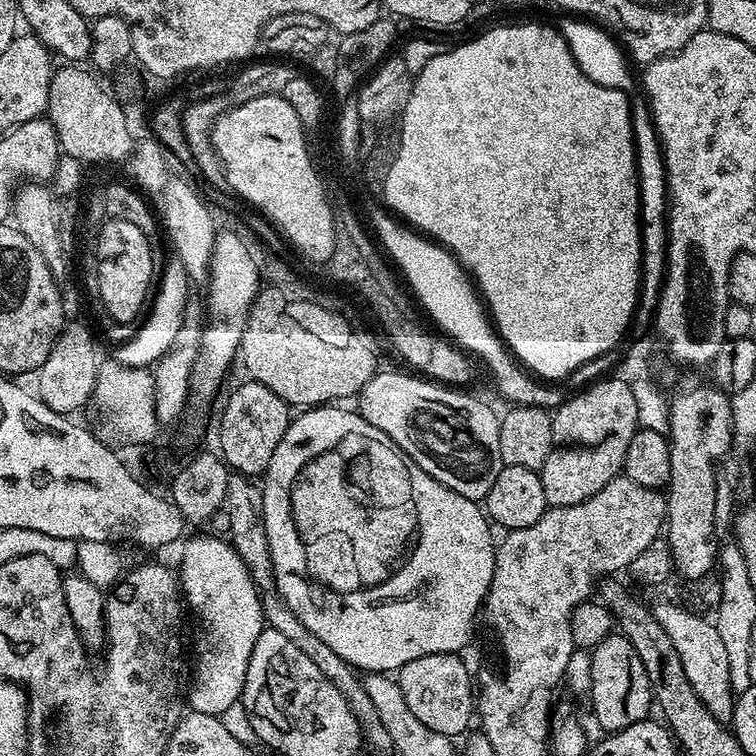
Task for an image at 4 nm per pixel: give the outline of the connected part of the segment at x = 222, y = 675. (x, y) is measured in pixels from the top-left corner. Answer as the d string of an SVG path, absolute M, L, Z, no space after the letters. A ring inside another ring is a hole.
M196 536L193 540L185 539L184 553L180 556L178 579L183 599L192 607L194 615L200 619L200 628L204 633L200 636L200 649L196 652L196 673L192 676L192 693L187 693L186 704L198 714L220 716L230 706L241 703L246 682L246 666L250 662L250 654L254 650L254 642L258 642L266 625L259 594L251 580L247 566L227 539L219 540L216 536Z

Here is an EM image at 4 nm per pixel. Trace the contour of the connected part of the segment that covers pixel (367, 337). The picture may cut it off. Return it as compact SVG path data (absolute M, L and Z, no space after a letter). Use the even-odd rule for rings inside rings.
M302 282L297 287L278 286L268 284L261 287L256 294L256 301L252 304L252 308L248 312L248 319L244 321L244 333L242 334L242 342L240 343L240 351L238 353L239 363L244 363L244 368L248 371L247 375L251 379L257 380L262 386L266 386L270 390L274 390L274 394L278 394L278 398L282 398L289 406L296 404L304 404L300 406L328 406L333 402L344 402L347 396L355 397L366 386L366 382L370 382L370 378L374 378L380 364L380 352L376 349L376 340L370 333L364 332L364 328L360 325L360 320L339 300L336 296L327 296L324 292L315 292L312 288L307 288L308 284Z

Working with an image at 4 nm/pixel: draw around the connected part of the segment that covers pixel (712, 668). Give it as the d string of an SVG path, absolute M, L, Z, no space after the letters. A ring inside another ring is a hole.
M668 600L662 601L661 604L653 603L651 611L673 640L674 648L681 656L686 678L701 699L702 705L717 719L723 722L731 721L736 696L730 682L730 661L726 654L726 646L722 642L722 637L718 635L715 623L711 619L703 620L698 613L691 612L680 604L671 604Z

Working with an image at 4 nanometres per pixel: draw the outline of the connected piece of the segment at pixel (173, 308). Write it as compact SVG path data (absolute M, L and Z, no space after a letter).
M177 258L169 259L164 265L164 271L159 273L154 299L143 317L144 325L137 330L136 336L130 337L117 352L114 352L114 359L119 364L131 368L148 368L162 359L163 355L171 350L173 344L181 339L180 327L184 324L184 307L188 304L188 288L190 289L190 281L182 262Z

